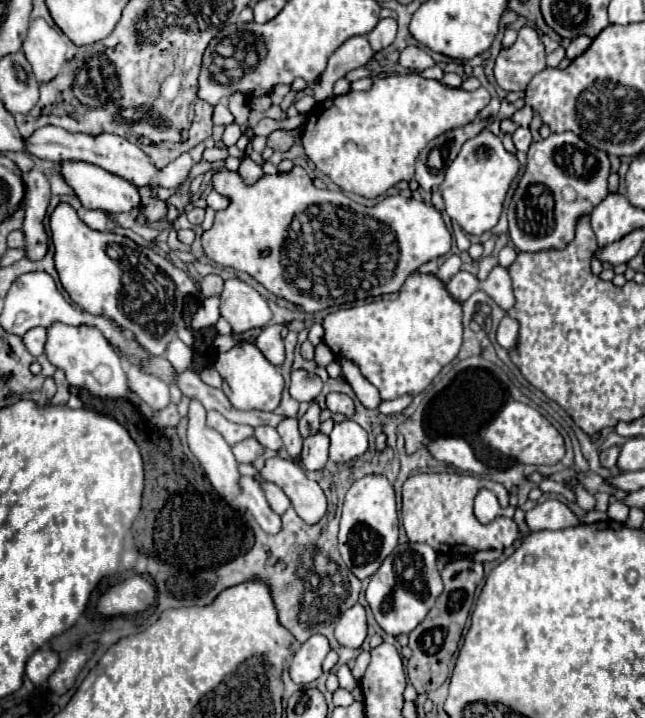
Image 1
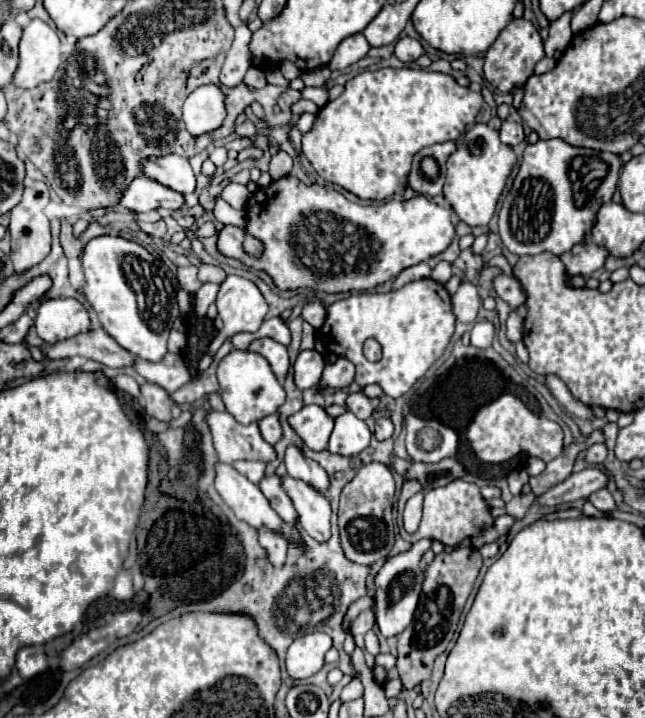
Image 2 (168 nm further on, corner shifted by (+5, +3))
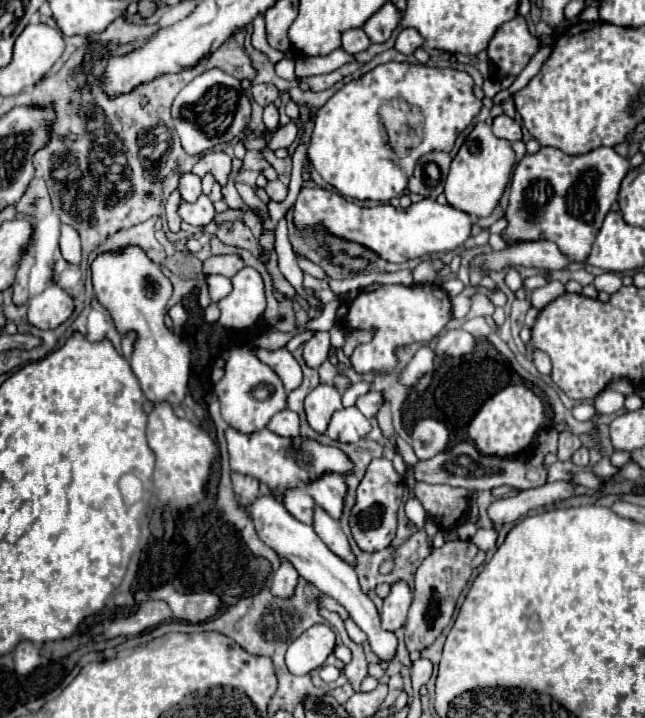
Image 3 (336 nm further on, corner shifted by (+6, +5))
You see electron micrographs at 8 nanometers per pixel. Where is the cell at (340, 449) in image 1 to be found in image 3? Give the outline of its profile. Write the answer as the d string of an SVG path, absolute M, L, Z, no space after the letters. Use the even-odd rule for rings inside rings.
M357 406L351 408L341 408L333 414L329 428L327 428L327 436L331 440L337 442L357 442L361 438L365 438L371 432L371 424L369 420L357 410Z

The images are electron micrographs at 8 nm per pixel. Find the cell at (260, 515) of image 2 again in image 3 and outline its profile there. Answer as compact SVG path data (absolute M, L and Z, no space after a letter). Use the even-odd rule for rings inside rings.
M271 494L257 498L257 500L249 506L249 514L251 514L251 520L253 520L253 524L255 524L257 536L259 536L267 546L271 546L277 554L285 556L285 558L295 566L295 570L299 572L301 578L305 578L307 582L311 582L313 586L317 586L321 592L325 592L327 596L331 596L333 600L337 600L337 602L347 610L349 618L367 634L367 642L369 642L369 646L371 646L371 652L373 652L379 660L389 662L389 660L395 656L395 652L397 652L397 636L395 636L393 632L381 628L379 612L377 612L375 604L371 602L371 598L369 598L367 594L363 594L355 570L353 570L347 562L341 562L341 558L337 558L337 556L321 542L321 538L315 534L313 526L303 524L303 522L299 522L297 518L293 518L293 516L285 510L285 506L283 506L281 502L277 502Z

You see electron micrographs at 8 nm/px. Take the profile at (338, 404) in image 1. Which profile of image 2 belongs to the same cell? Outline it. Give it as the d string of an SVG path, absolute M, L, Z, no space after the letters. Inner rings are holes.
M358 392L358 394L348 394L348 398L346 398L346 408L348 408L350 412L354 412L358 418L366 420L368 416L372 416L376 404L372 402L372 398L366 398L362 392Z

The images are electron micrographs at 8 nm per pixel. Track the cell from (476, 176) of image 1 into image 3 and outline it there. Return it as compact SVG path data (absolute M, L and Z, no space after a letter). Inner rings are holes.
M477 122L477 126L471 130L471 134L467 136L467 140L463 142L457 156L451 162L451 170L445 180L447 202L453 208L467 212L475 218L489 216L503 196L513 164L515 164L515 152L511 144L507 140L499 140L497 136L493 136L489 124Z

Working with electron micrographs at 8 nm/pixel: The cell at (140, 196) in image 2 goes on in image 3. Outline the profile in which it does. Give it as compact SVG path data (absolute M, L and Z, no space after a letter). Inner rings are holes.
M201 194L201 198L199 198L197 202L193 202L193 204L181 200L181 206L179 206L179 216L181 216L187 224L199 226L199 228L203 228L203 226L207 226L209 222L213 222L215 214L217 214L217 212L215 212L215 208L213 208L213 202L211 202L209 196L205 196L205 194Z

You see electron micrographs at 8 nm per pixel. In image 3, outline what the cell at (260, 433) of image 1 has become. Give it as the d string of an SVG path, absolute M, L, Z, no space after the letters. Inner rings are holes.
M283 410L279 414L275 414L267 426L271 432L281 434L281 436L289 436L295 438L299 436L299 416L293 410Z

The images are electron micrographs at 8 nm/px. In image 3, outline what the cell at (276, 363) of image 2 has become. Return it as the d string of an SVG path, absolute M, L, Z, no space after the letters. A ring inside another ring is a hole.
M259 348L259 350L255 350L255 354L267 366L271 366L277 372L277 376L283 380L287 392L291 392L291 390L295 390L295 388L301 386L301 382L303 382L303 370L301 370L299 362L293 358L291 352L287 352L285 348L275 350L275 352L267 352L267 350Z

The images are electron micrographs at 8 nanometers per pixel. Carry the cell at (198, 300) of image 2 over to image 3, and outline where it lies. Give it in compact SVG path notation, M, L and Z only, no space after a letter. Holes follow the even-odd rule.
M219 274L207 276L205 282L207 282L207 286L209 286L209 296L211 296L213 302L219 302L221 298L225 298L225 296L233 290L231 278L227 278L227 276L219 276Z

